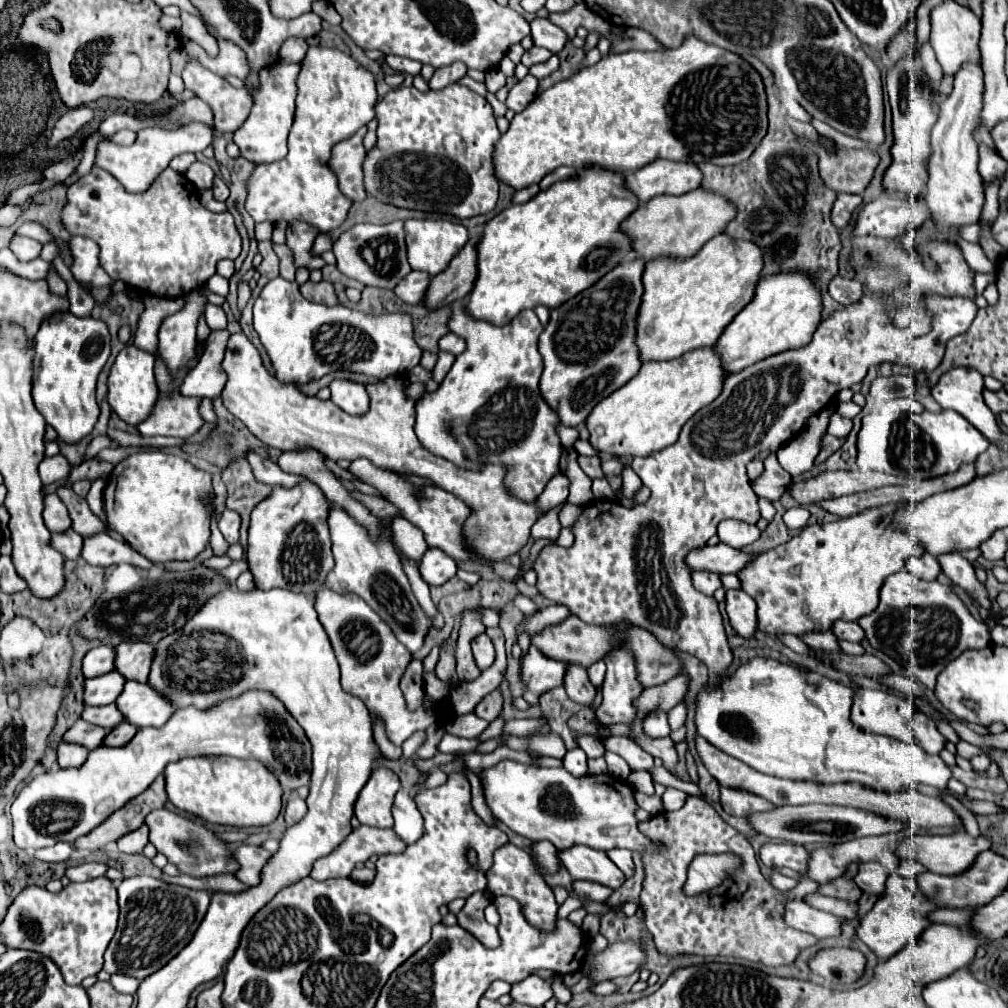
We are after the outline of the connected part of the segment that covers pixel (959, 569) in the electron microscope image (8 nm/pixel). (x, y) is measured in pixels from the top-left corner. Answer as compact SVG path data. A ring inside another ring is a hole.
M952 551L952 553L940 555L940 557L938 557L938 563L940 563L942 573L944 573L954 585L968 589L968 591L974 595L974 599L976 599L982 607L990 609L990 599L988 599L988 595L986 595L986 587L976 579L974 567L972 567L972 563L970 563L968 559L964 559L960 553Z

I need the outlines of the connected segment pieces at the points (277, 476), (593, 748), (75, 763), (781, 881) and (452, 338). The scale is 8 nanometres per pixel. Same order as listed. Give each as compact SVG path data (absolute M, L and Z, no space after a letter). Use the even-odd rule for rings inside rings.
M248 449L246 459L254 471L254 475L258 475L258 479L262 479L262 483L270 483L270 485L284 485L284 487L292 487L304 479L298 479L298 475L288 475L282 473L280 467L276 463L272 463L270 459L262 459L260 455L256 455L252 449Z
M592 735L580 737L578 739L578 745L580 745L580 749L584 749L584 753L588 757L604 757L604 753L606 753L604 741L600 737L592 737Z
M62 741L58 747L58 763L62 767L80 767L88 757L88 749L76 743Z
M772 873L770 881L772 881L772 885L774 885L776 889L780 889L780 891L790 891L790 889L794 889L794 887L798 885L798 881L796 881L796 879L784 877L782 873Z
M448 333L448 335L444 335L444 337L440 339L440 349L458 355L462 349L466 349L466 341L460 339L460 337L454 335L454 333Z

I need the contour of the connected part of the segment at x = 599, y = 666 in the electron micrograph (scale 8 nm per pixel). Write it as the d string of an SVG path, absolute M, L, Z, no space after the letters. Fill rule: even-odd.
M603 660L597 661L594 665L588 667L588 675L590 675L590 681L596 685L597 688L601 688L603 677L606 672L606 665Z

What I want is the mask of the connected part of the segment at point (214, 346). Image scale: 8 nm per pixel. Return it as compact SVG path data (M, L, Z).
M212 331L208 337L208 347L204 355L200 357L198 365L190 371L190 375L184 377L180 393L194 397L194 393L206 393L206 395L220 395L226 375L220 371L220 363L226 351L226 341L230 333L228 331Z

